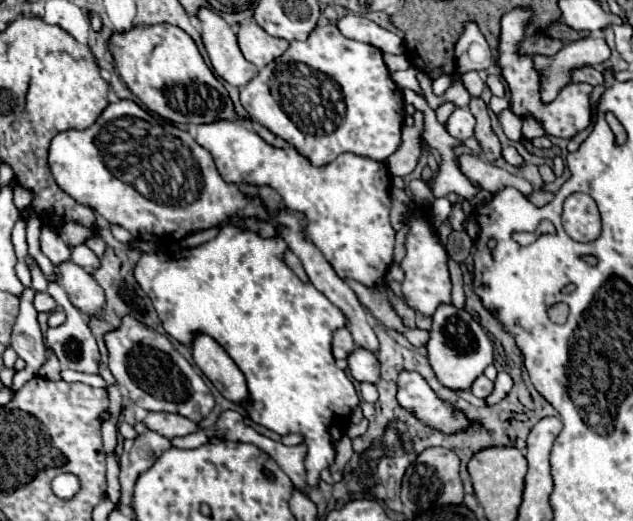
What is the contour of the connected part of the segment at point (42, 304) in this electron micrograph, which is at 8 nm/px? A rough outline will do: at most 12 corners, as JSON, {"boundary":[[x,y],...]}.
{"boundary":[[35,293],[37,311],[53,311],[57,307],[49,293]]}

